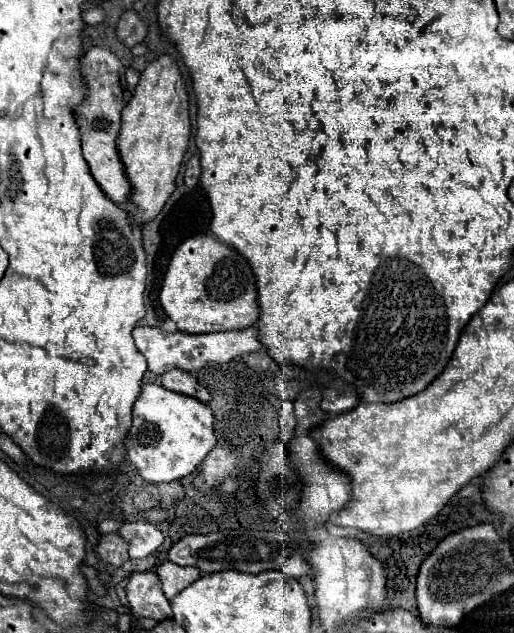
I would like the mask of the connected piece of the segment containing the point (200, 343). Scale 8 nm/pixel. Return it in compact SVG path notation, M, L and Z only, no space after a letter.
M137 326L133 330L133 340L137 350L147 358L149 370L155 376L169 372L171 368L179 368L185 372L199 372L211 364L225 364L237 356L257 352L263 346L257 340L257 326L247 330L233 330L233 332L219 332L219 334L183 334L183 332L165 332L153 326Z

